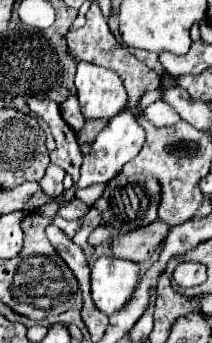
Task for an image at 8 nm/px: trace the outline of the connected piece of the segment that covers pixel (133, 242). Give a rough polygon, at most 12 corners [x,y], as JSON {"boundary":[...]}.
{"boundary":[[154,221],[112,243],[112,255],[146,261],[166,241],[170,225]]}

